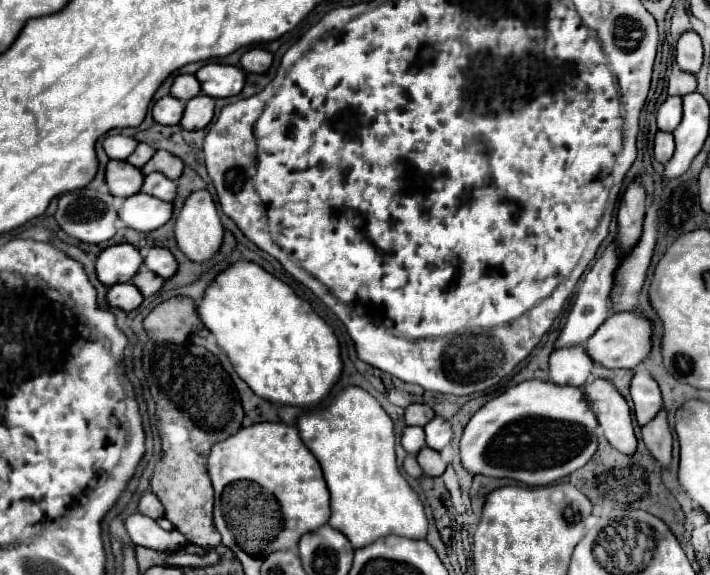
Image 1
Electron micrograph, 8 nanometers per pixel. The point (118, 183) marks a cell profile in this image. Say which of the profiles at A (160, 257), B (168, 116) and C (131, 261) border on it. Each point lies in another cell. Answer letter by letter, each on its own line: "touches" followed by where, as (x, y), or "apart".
A: apart
B: apart
C: apart

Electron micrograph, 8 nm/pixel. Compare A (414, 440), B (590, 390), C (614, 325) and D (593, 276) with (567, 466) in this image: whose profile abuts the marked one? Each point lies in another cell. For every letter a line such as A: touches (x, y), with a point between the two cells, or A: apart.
A: apart
B: touches (588, 403)
C: touches (586, 354)
D: touches (568, 348)

